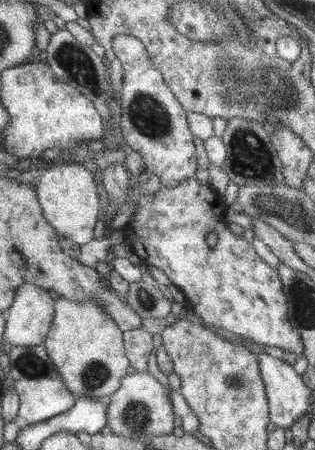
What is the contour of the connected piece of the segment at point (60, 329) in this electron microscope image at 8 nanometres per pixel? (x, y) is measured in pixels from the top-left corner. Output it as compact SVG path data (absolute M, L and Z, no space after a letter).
M60 296L54 301L54 318L43 345L65 388L78 397L107 399L119 389L131 365L125 355L123 332L94 298L78 303Z

